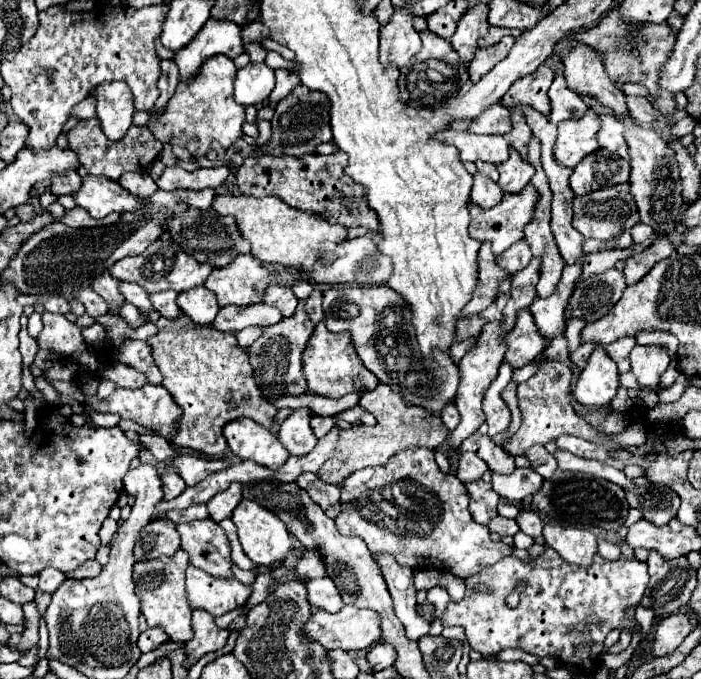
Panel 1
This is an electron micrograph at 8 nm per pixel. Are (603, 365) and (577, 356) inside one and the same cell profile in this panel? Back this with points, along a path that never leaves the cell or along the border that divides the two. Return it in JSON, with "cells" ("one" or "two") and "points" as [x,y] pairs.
{"cells":"two","points":[[582,369],[587,365],[588,359],[591,357],[593,350],[595,350],[595,348],[598,345]]}

